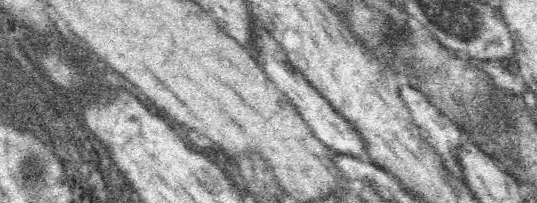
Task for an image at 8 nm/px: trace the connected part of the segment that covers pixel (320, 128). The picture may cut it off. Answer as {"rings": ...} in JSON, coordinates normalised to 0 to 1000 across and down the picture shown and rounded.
{"rings":[[[477,103],[479,148],[479,222],[486,232],[486,296],[482,296],[490,360],[495,365],[505,404],[520,429],[525,458],[531,458],[534,478],[546,498],[546,512],[561,557],[572,621],[581,640],[581,655],[609,724],[616,724],[622,744],[659,768],[661,778],[680,783],[691,798],[695,813],[709,823],[717,837],[717,818],[704,808],[704,793],[695,788],[691,773],[691,744],[687,729],[687,695],[676,675],[674,650],[669,645],[661,611],[654,606],[650,586],[629,532],[624,532],[622,512],[601,473],[579,414],[579,399],[572,389],[564,355],[553,345],[547,315],[542,310],[531,241],[523,236],[507,177],[501,177],[486,133],[486,118]]]}

